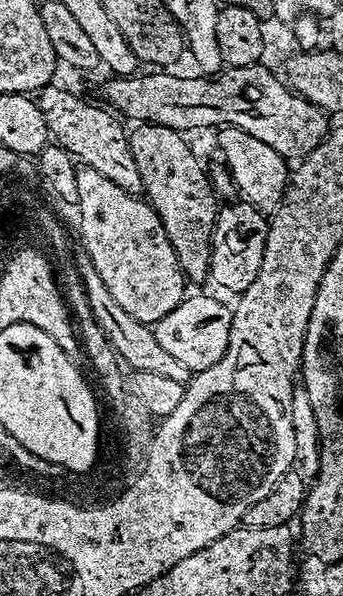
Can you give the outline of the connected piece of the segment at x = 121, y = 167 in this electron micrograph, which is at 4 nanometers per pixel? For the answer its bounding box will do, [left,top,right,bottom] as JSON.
[36,85,143,195]

